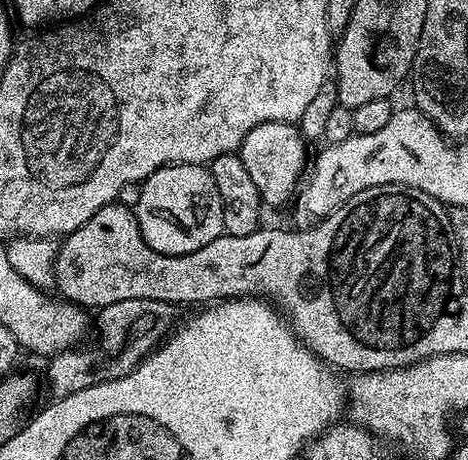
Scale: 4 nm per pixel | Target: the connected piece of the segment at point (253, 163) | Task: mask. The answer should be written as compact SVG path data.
M268 122L247 132L239 153L243 168L247 168L255 188L259 188L259 196L266 207L281 206L296 195L307 170L305 146L306 139L301 137L300 129L292 122Z

